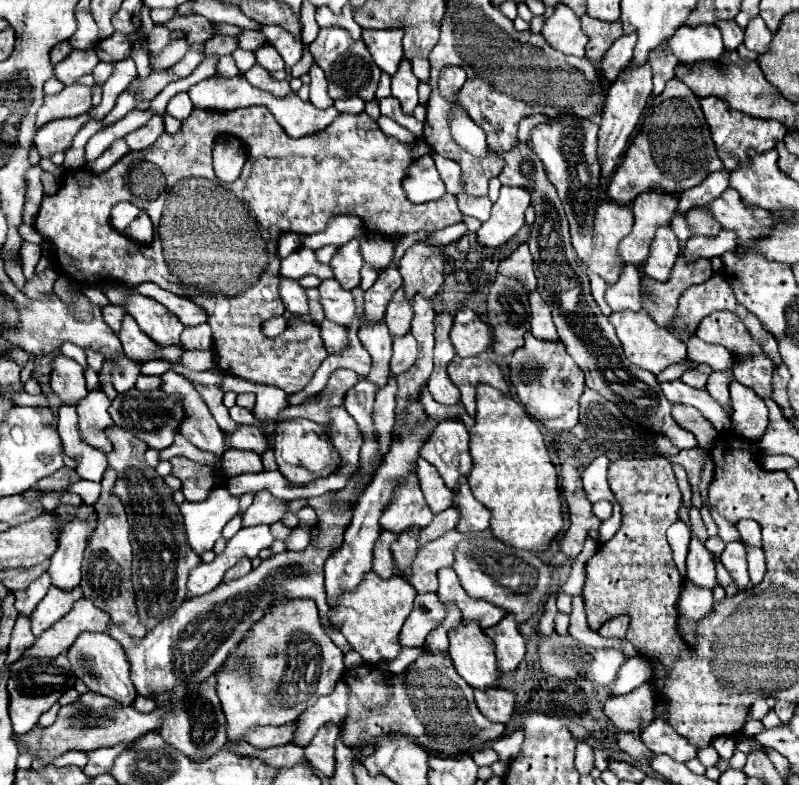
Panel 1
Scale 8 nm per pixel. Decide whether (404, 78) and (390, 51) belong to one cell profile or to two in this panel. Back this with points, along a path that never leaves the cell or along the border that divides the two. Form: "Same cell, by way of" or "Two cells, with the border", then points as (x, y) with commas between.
Two cells, with the border (392, 77), (395, 75), (395, 72), (397, 72), (397, 68), (399, 67), (399, 64), (401, 63), (401, 60), (403, 60), (404, 57)

